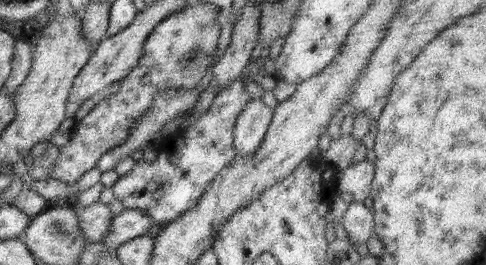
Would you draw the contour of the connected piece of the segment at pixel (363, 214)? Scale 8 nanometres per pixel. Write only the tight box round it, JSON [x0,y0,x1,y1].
[342,200,375,243]

